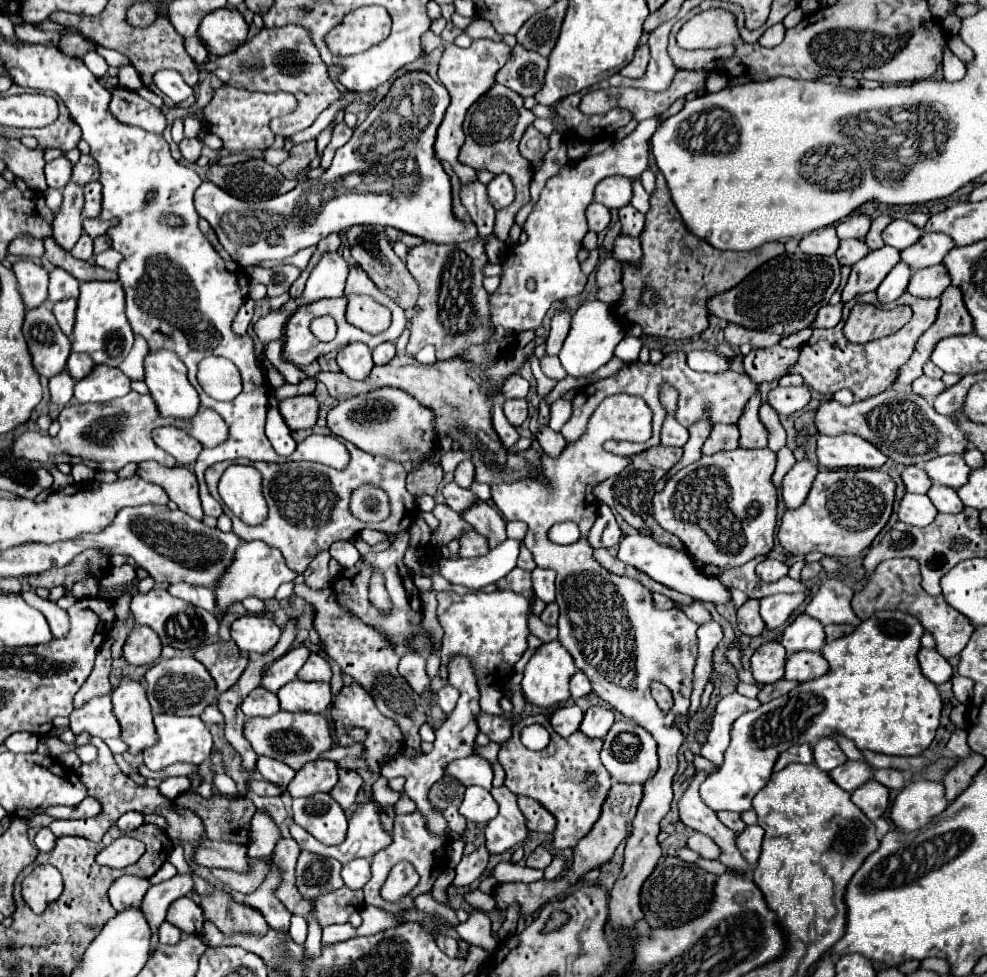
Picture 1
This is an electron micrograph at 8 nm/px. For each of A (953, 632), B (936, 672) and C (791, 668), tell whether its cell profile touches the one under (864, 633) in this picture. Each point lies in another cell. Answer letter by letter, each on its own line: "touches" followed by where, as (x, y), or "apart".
A: touches (899, 610)
B: touches (921, 669)
C: touches (823, 673)

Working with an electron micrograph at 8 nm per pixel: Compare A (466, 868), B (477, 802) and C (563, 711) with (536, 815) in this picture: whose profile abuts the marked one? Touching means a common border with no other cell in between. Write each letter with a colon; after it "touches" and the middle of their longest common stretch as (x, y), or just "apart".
A: apart
B: apart
C: apart

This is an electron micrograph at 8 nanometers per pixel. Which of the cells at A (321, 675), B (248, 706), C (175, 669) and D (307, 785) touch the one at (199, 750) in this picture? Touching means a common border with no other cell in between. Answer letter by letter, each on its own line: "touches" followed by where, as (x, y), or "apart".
A: apart
B: apart
C: touches (176, 715)
D: apart

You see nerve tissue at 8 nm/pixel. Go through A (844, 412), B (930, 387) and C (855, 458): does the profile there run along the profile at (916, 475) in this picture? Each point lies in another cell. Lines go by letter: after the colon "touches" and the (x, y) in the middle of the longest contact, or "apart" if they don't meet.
A: touches (915, 465)
B: apart
C: apart

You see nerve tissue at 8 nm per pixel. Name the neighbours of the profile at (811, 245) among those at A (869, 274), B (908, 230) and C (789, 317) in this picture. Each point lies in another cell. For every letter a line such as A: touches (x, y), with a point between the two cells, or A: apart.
A: apart
B: apart
C: touches (814, 254)

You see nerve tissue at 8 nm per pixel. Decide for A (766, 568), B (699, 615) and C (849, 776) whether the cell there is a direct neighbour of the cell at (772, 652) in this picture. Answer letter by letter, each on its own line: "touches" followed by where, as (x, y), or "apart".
A: apart
B: apart
C: apart

